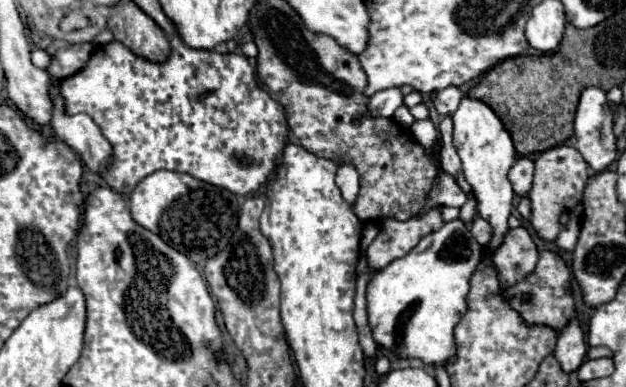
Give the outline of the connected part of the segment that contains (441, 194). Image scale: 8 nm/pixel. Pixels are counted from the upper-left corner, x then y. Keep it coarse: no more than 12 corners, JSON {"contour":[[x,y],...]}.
{"contour":[[439,171],[426,204],[418,215],[435,205],[461,207],[463,191],[457,181]]}

